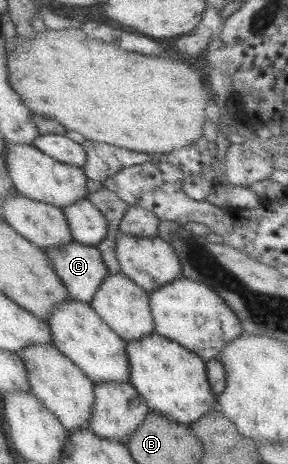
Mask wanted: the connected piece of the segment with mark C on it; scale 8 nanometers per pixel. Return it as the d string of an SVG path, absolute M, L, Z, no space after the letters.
M72 240L66 245L60 245L60 247L44 249L44 254L50 258L50 265L66 288L66 293L70 294L71 299L82 303L89 303L95 289L98 289L102 279L109 273L100 257L100 250L95 246L82 245L82 243Z

